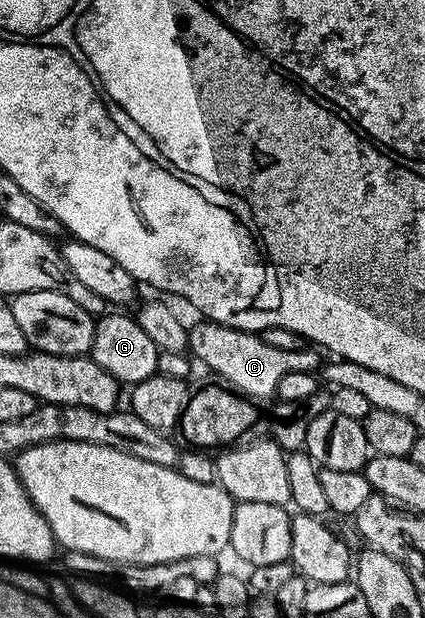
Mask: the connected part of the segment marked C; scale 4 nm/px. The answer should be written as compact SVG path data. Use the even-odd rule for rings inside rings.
M201 324L189 330L188 349L193 360L197 364L199 361L200 364L207 365L218 376L215 378L221 379L229 388L241 393L244 397L273 398L278 392L278 384L280 379L284 379L284 375L292 375L292 371L317 374L324 364L324 357L321 357L323 354L314 347L301 349L268 347L268 343L264 343L257 332L229 329L227 325Z

